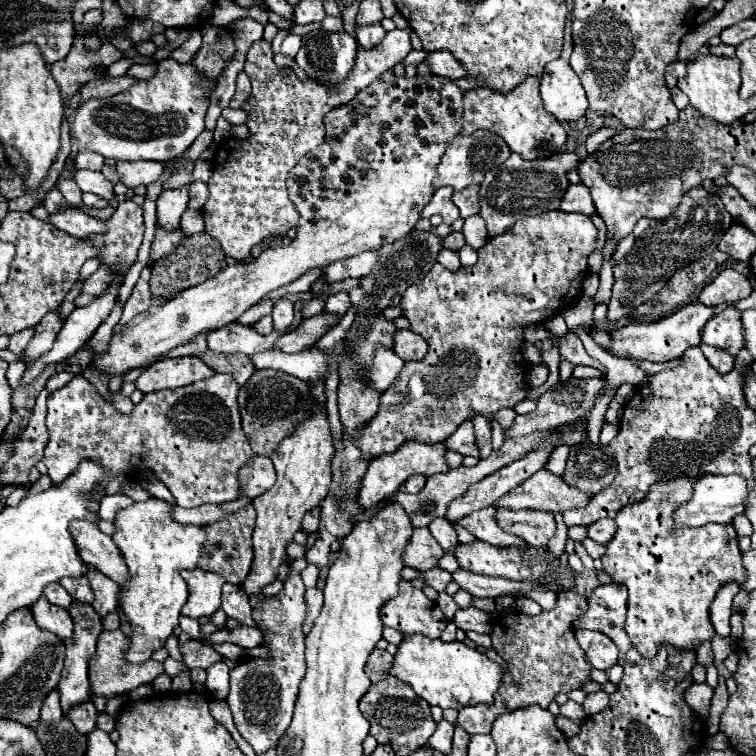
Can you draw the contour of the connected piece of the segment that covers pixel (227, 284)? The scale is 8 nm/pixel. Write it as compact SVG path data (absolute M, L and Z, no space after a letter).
M393 77L391 81L375 81L363 91L359 91L347 105L329 111L325 121L325 139L311 155L305 155L287 179L287 191L291 203L299 211L297 237L287 247L269 247L259 257L249 263L229 265L219 275L207 279L205 283L177 293L169 303L159 307L149 307L149 311L133 317L119 333L113 335L109 351L105 355L93 357L91 367L107 373L127 373L141 367L159 355L171 351L177 345L187 343L197 333L207 329L221 329L239 315L243 315L251 305L259 303L269 291L279 289L313 267L327 267L331 261L347 259L363 251L375 251L387 243L405 237L415 223L421 219L423 207L431 201L435 193L433 181L437 177L435 167L447 149L447 143L461 133L463 123L463 91L449 79L431 77Z

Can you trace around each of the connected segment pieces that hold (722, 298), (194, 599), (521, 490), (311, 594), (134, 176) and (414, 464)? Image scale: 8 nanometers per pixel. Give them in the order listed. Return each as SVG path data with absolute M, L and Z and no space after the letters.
M723 269L699 295L699 301L707 307L715 307L719 303L737 303L751 295L751 285L747 277L733 269Z
M203 569L183 571L181 575L189 589L189 599L187 605L183 605L181 613L193 619L213 615L221 607L221 587L225 583L221 575L207 573Z
M537 471L523 485L503 495L495 505L511 509L541 509L561 513L571 507L585 507L593 495L569 487L561 477L549 471Z
M313 587L313 589L307 589L305 593L305 601L307 601L307 621L305 621L305 633L309 633L313 621L317 619L321 607L323 607L323 591L319 587Z
M117 161L115 169L119 173L119 181L123 185L127 185L129 189L137 187L137 185L149 185L153 181L159 179L159 175L163 173L163 163L123 163Z
M403 443L403 447L399 447L399 451L395 451L395 455L379 455L379 459L373 459L367 475L361 481L361 491L359 491L359 503L369 509L375 507L377 503L381 503L383 499L391 497L411 475L437 475L443 471L449 471L447 461L445 461L445 453L447 447L445 443Z

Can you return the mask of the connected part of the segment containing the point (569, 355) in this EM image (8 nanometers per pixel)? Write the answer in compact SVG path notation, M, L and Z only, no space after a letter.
M569 331L565 336L561 337L558 347L561 361L567 360L574 366L591 366L598 369L603 375L606 374L606 368L586 353L581 340L573 332Z

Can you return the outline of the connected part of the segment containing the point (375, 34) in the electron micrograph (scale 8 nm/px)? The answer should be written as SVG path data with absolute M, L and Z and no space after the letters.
M369 23L363 27L355 27L355 39L363 49L371 49L379 45L383 37L385 37L385 29L381 27L381 23Z

